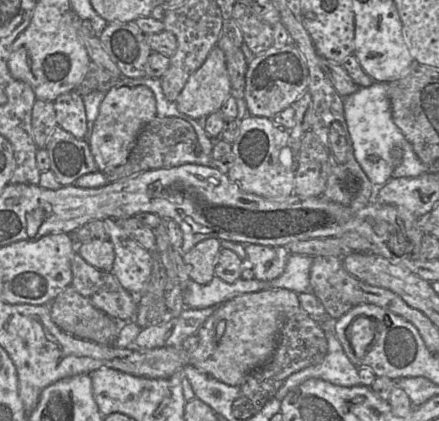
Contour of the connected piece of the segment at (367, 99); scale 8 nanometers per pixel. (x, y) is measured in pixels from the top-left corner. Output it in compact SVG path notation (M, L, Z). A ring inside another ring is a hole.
M374 82L369 87L359 88L343 99L343 106L357 162L374 186L384 185L392 179L392 172L403 154L402 149L396 147L408 142L393 121L388 83Z

